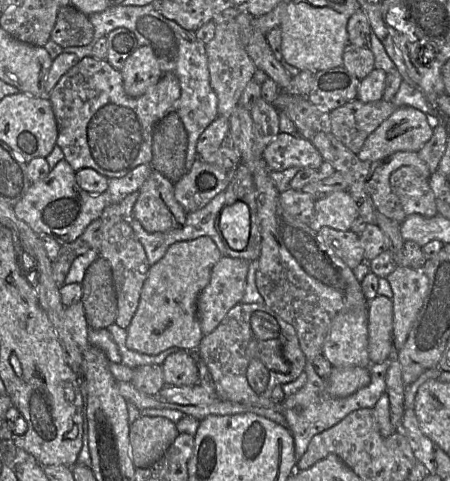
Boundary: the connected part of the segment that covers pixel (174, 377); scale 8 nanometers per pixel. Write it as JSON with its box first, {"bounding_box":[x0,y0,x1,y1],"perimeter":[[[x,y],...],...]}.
{"bounding_box":[162,350,199,386],"perimeter":[[[178,350],[162,364],[165,386],[192,386],[199,381],[197,363],[191,352]]]}

